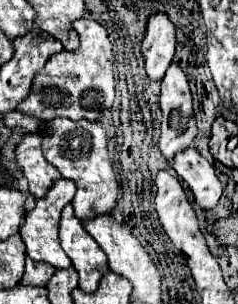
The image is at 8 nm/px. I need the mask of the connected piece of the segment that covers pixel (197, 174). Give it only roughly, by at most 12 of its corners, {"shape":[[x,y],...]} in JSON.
{"shape":[[195,149],[173,157],[171,167],[191,187],[195,203],[213,209],[221,183]]}

